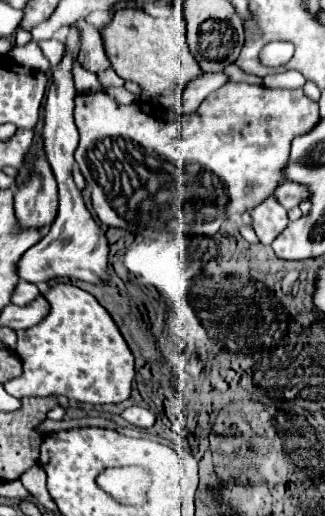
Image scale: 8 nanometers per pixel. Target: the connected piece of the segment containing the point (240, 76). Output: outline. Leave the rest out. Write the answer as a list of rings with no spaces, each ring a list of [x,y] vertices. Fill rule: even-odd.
[[[230,64],[226,70],[224,70],[228,76],[230,76],[230,80],[232,82],[254,82],[254,84],[260,84],[262,82],[262,78],[258,78],[258,76],[252,76],[252,74],[248,74],[248,72],[240,72],[240,68],[236,68],[236,64]]]

